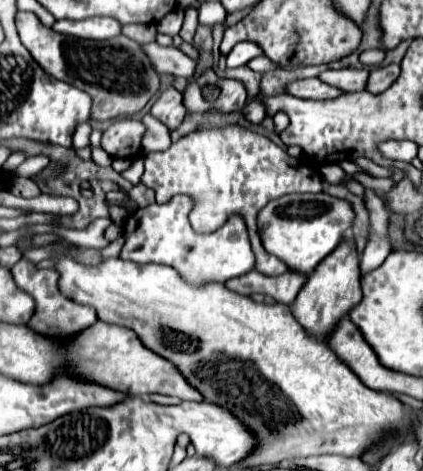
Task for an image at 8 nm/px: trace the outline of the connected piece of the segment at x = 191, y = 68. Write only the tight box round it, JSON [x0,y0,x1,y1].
[141,43,195,77]

